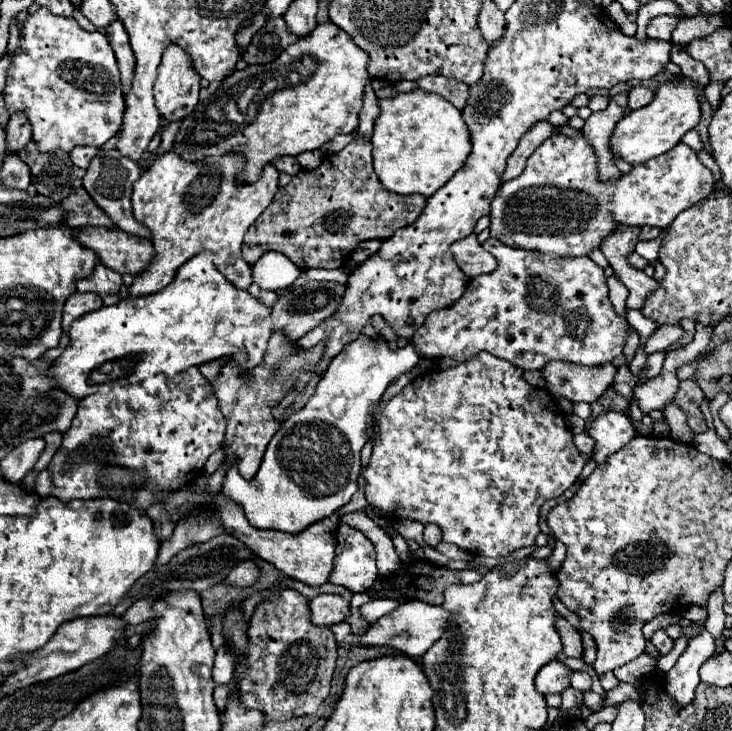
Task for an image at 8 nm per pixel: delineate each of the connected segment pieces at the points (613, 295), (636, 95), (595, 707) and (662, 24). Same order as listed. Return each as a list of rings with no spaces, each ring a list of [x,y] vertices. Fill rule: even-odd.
[[[611,276],[611,278],[609,278],[609,300],[611,300],[611,304],[613,304],[613,310],[615,310],[621,318],[625,318],[625,300],[627,300],[627,296],[629,296],[627,288],[625,288],[615,276]]]
[[[635,86],[629,90],[629,108],[631,110],[637,110],[637,108],[643,108],[647,102],[653,100],[653,92],[645,86]]]
[[[592,690],[584,692],[583,697],[585,706],[591,708],[594,712],[597,712],[604,707],[602,697]]]
[[[657,16],[647,24],[647,36],[653,40],[671,40],[671,32],[675,30],[679,18],[675,16]]]

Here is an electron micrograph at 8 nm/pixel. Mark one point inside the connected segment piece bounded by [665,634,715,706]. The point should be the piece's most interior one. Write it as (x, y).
(680, 682)

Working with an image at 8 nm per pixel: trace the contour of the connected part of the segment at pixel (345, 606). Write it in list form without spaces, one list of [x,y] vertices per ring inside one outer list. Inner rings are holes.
[[[319,594],[309,600],[309,608],[315,626],[333,626],[345,622],[351,614],[349,602],[337,594]]]

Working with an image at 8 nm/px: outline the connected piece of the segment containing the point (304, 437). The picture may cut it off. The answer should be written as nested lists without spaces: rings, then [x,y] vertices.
[[[361,336],[355,342],[351,342],[347,348],[343,348],[343,352],[339,352],[331,360],[327,372],[319,380],[315,394],[309,398],[309,402],[299,412],[283,418],[279,432],[267,446],[257,476],[249,482],[239,474],[237,468],[229,468],[221,492],[243,506],[251,526],[263,530],[281,530],[295,534],[331,516],[335,510],[345,506],[357,492],[357,476],[361,462],[359,452],[369,438],[367,434],[373,432],[371,408],[379,402],[381,394],[385,392],[385,388],[393,378],[399,378],[401,374],[409,372],[409,364],[411,370],[419,364],[413,344],[407,344],[405,348],[399,350],[389,350],[385,340],[369,340],[367,336]]]

